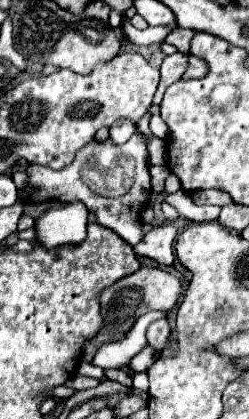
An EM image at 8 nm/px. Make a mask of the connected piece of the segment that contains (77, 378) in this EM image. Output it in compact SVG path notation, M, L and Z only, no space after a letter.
M73 375L67 381L67 387L73 387L75 391L79 389L89 389L89 387L97 387L101 383L101 379L93 379L93 377L81 377L81 375Z

